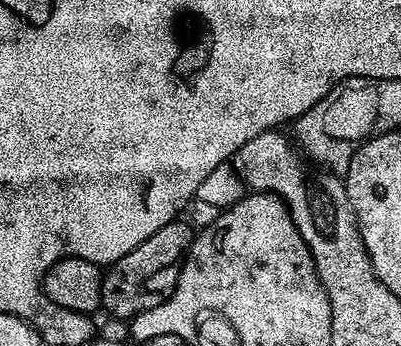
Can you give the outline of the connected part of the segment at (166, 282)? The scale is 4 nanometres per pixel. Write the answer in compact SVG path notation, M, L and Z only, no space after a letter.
M176 218L170 224L161 226L161 230L157 230L157 234L145 238L145 242L141 242L141 246L129 250L129 254L125 254L125 258L114 261L106 269L103 277L103 285L101 286L102 311L104 313L107 311L108 317L127 322L132 316L139 316L145 310L153 310L153 306L161 306L161 302L165 302L165 298L169 298L169 294L173 294L173 290L177 286L177 278L183 269L183 259L186 258L187 251L191 248L192 239L193 229L190 223L186 219Z

